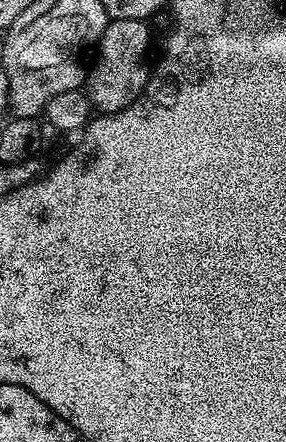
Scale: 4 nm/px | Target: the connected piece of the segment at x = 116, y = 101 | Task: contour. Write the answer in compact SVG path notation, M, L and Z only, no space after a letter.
M111 19L105 33L99 38L97 52L99 56L95 64L90 64L85 75L85 94L96 112L112 115L137 101L137 97L145 89L149 78L149 63L147 67L147 50L151 47L151 31L148 24L141 19Z

